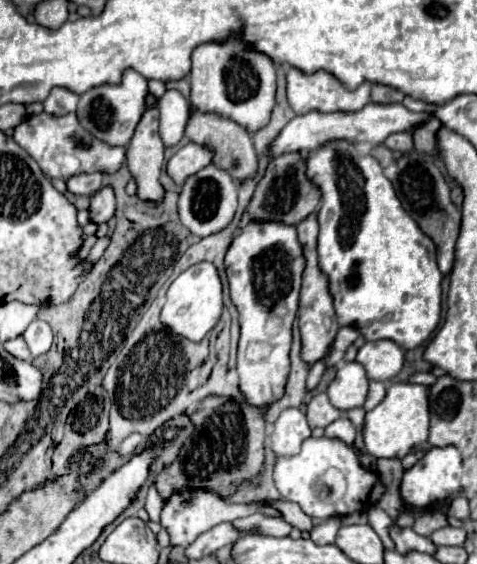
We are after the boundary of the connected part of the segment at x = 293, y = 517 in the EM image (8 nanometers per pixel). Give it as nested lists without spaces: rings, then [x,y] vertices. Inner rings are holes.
[[[276,501],[276,503],[270,503],[272,507],[276,507],[284,521],[288,521],[292,527],[298,527],[300,531],[312,531],[314,529],[314,523],[312,519],[296,505],[296,503],[290,503],[290,501]]]

